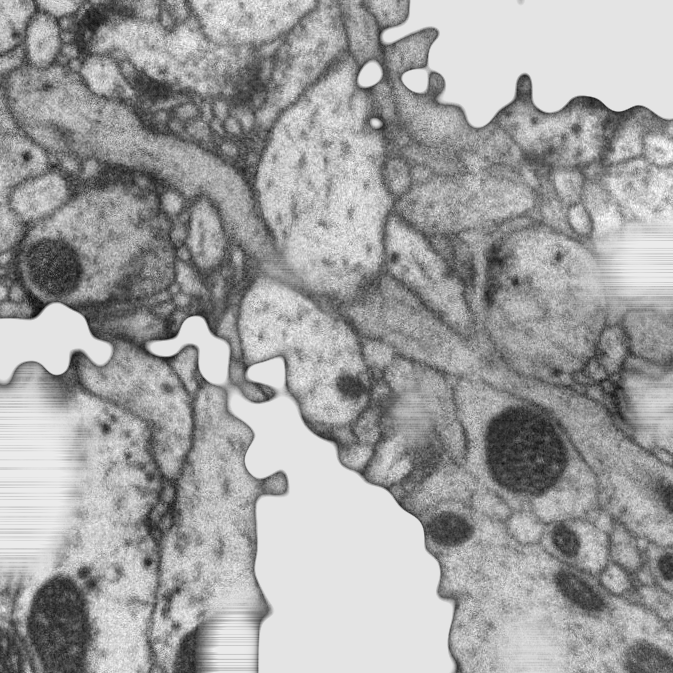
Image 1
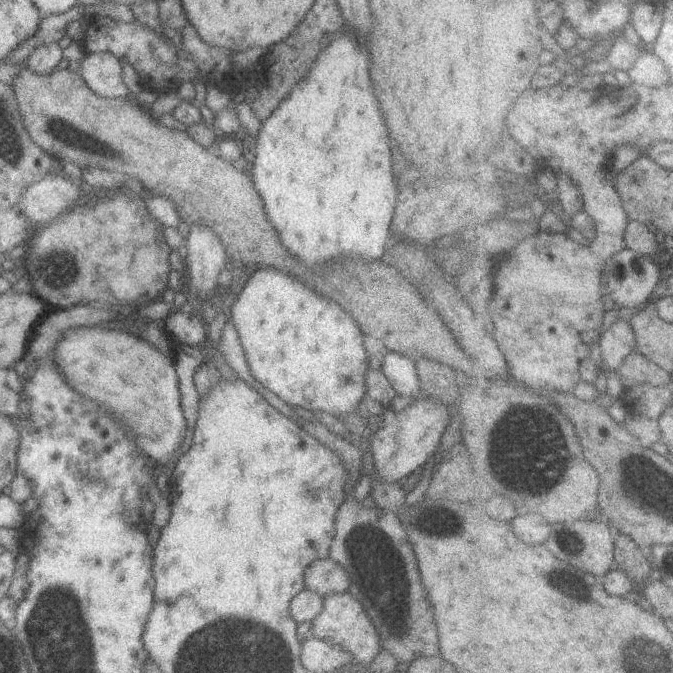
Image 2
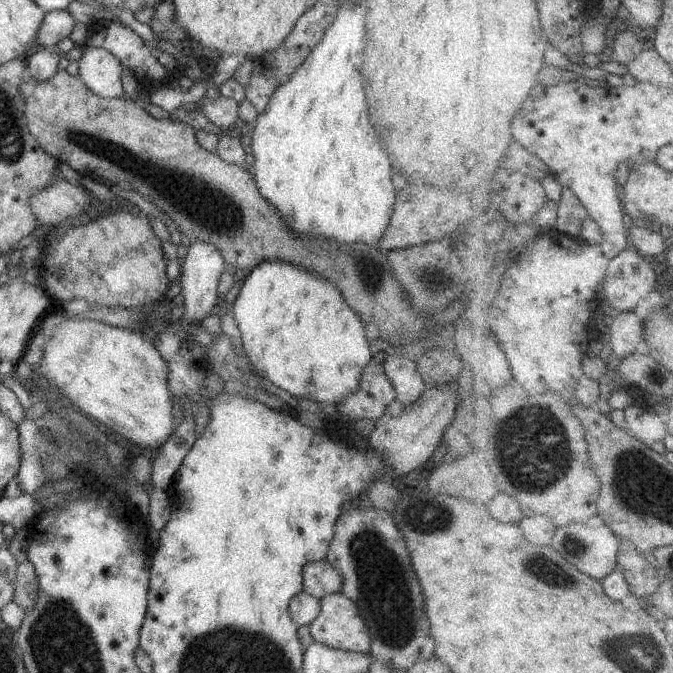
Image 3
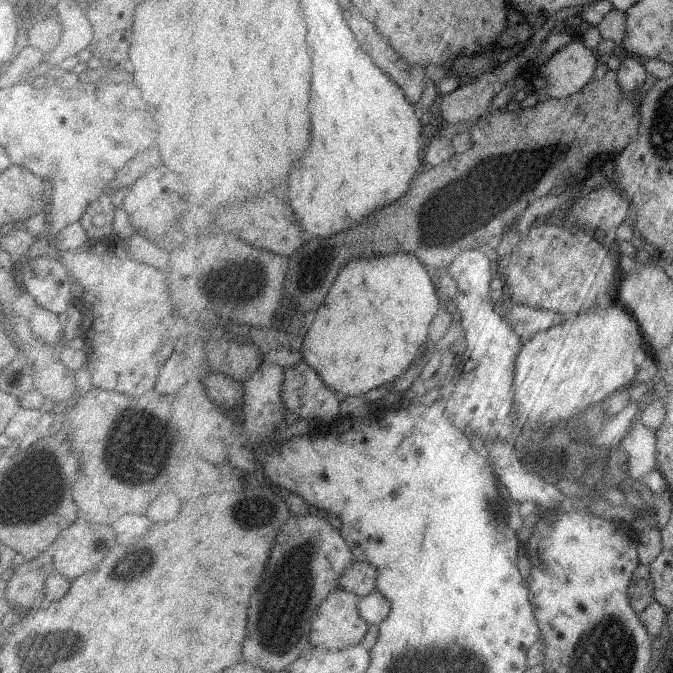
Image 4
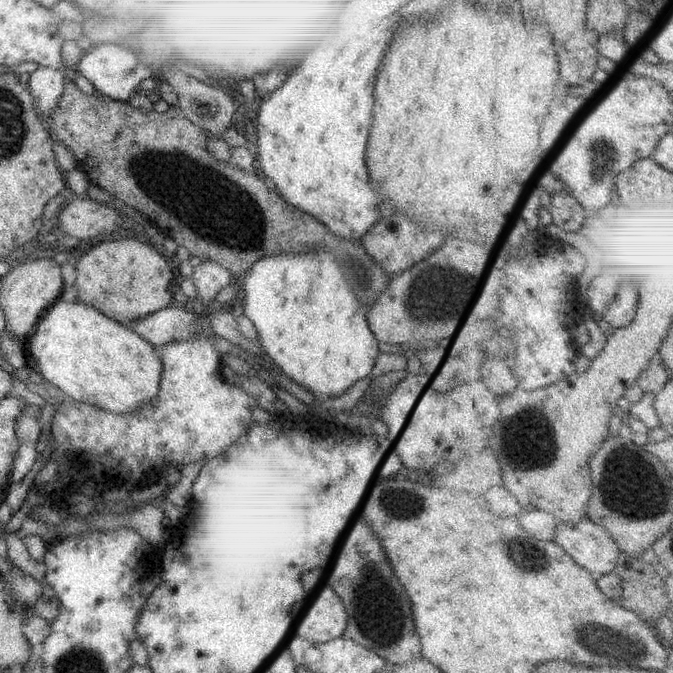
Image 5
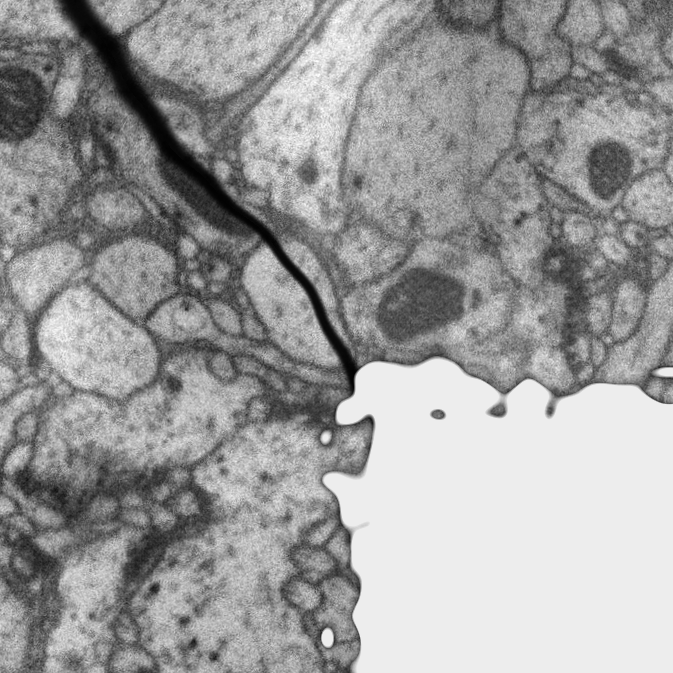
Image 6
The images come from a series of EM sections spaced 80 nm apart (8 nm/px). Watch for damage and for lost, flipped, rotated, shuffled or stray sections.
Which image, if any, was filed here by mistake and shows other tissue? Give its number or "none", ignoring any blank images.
none

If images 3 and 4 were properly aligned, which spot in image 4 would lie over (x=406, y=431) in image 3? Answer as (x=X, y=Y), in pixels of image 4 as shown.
(x=266, y=431)

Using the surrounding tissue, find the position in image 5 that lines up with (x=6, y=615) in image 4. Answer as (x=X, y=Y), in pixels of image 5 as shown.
(x=661, y=612)

